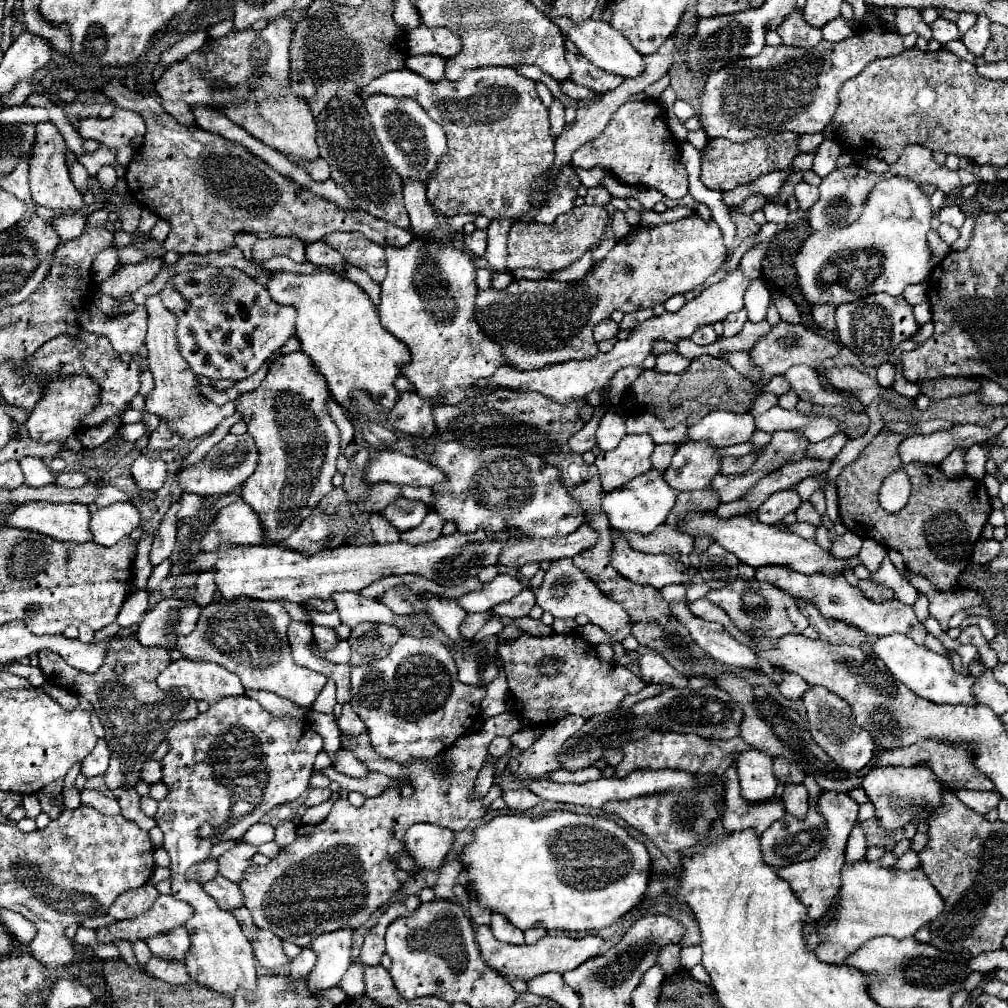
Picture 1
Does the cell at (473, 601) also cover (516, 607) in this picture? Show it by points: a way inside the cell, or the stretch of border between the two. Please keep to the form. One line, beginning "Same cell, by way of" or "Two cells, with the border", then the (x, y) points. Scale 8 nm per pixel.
Two cells, with the border (492, 610), (499, 603), (513, 599), (515, 595), (521, 593), (527, 586)

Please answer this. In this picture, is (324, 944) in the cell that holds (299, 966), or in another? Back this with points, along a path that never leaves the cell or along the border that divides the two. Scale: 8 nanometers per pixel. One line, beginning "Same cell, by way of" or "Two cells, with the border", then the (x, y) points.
Two cells, with the border (309, 947), (310, 950), (313, 951), (313, 953), (316, 955), (316, 963), (313, 972), (309, 975), (308, 984), (312, 990), (323, 991)

